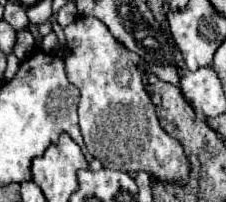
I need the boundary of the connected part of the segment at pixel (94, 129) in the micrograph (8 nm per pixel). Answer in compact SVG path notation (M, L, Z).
M79 16L75 22L65 26L63 32L65 32L67 48L69 48L69 54L65 56L67 78L81 90L79 126L83 132L83 140L87 142L87 150L97 160L101 160L101 164L109 168L117 168L123 172L143 170L151 174L153 178L167 182L167 184L179 184L179 186L187 184L191 168L183 152L183 146L179 144L179 140L163 132L157 112L155 112L155 104L151 104L151 94L147 92L147 86L143 84L143 70L147 70L149 74L155 74L159 80L167 84L175 84L179 88L179 74L175 66L173 64L151 64L151 66L145 64L145 60L141 60L135 52L119 44L119 40L113 38L113 34L107 30L107 26L101 20L91 18L91 16Z

